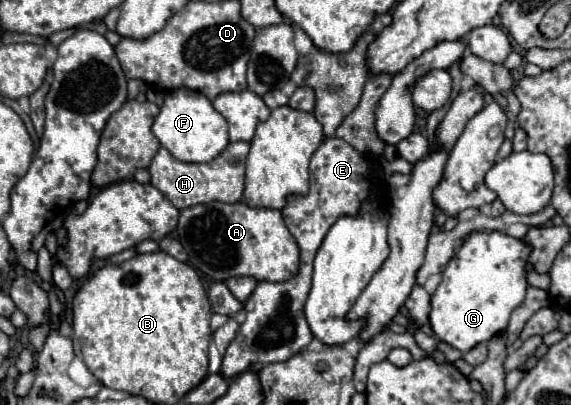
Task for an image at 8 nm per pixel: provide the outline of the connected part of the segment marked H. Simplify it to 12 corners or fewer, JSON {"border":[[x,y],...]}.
{"border":[[249,143],[209,163],[161,147],[151,185],[177,209],[243,199]]}

